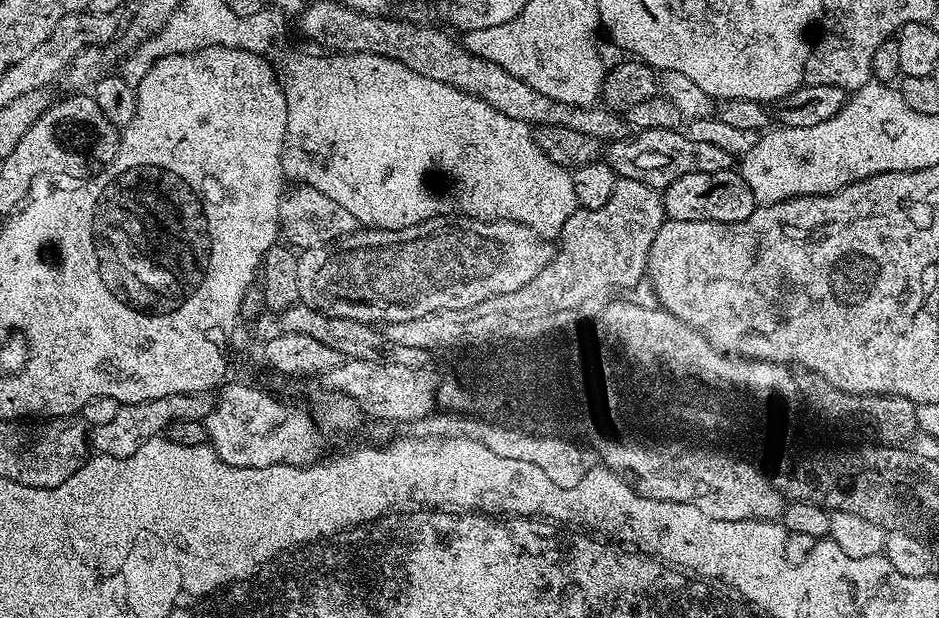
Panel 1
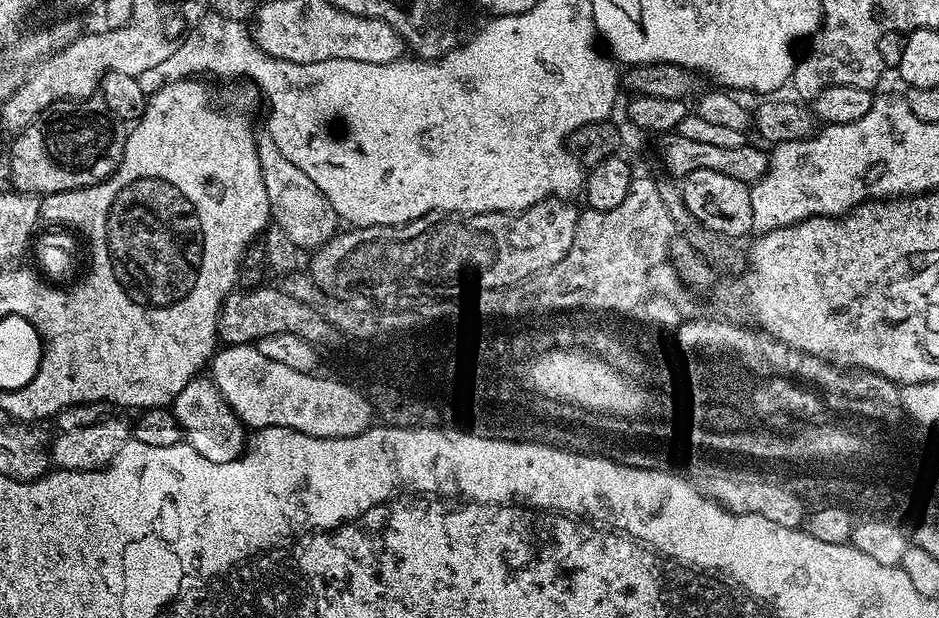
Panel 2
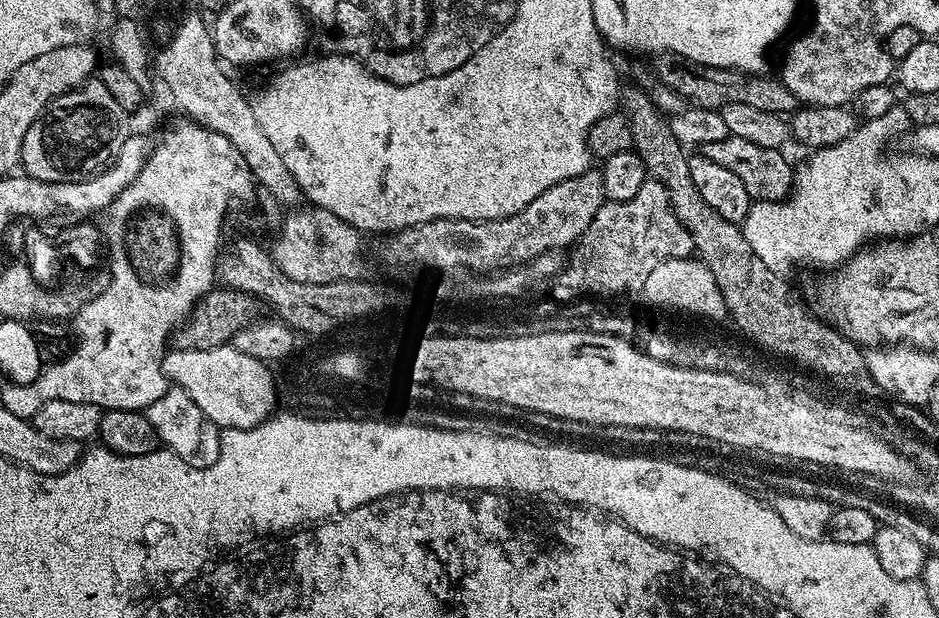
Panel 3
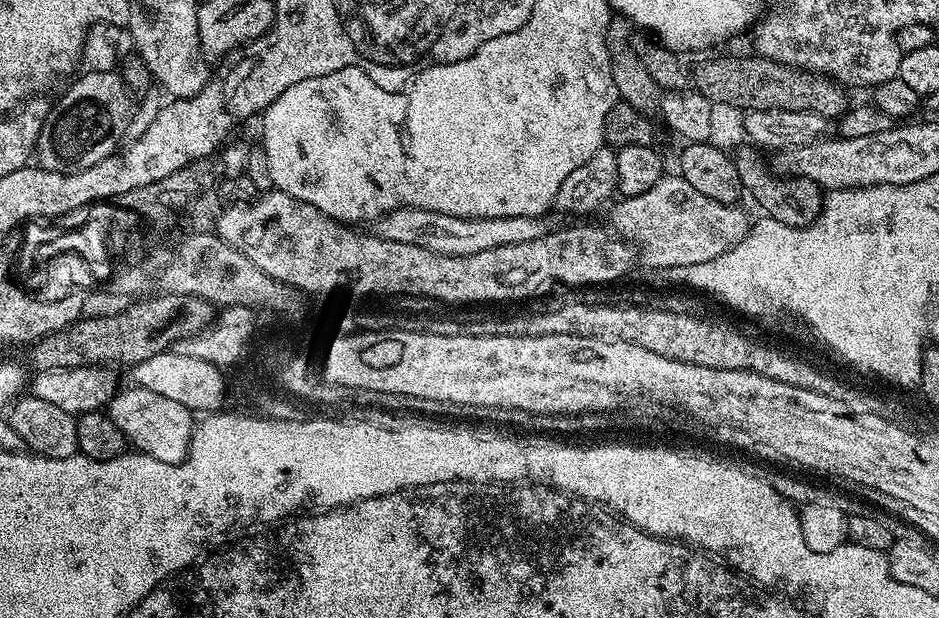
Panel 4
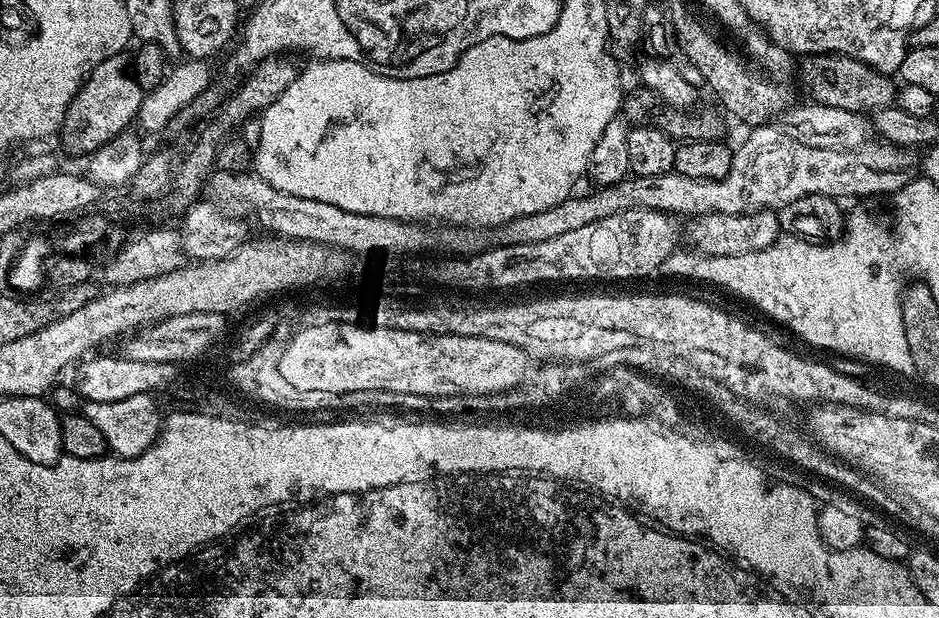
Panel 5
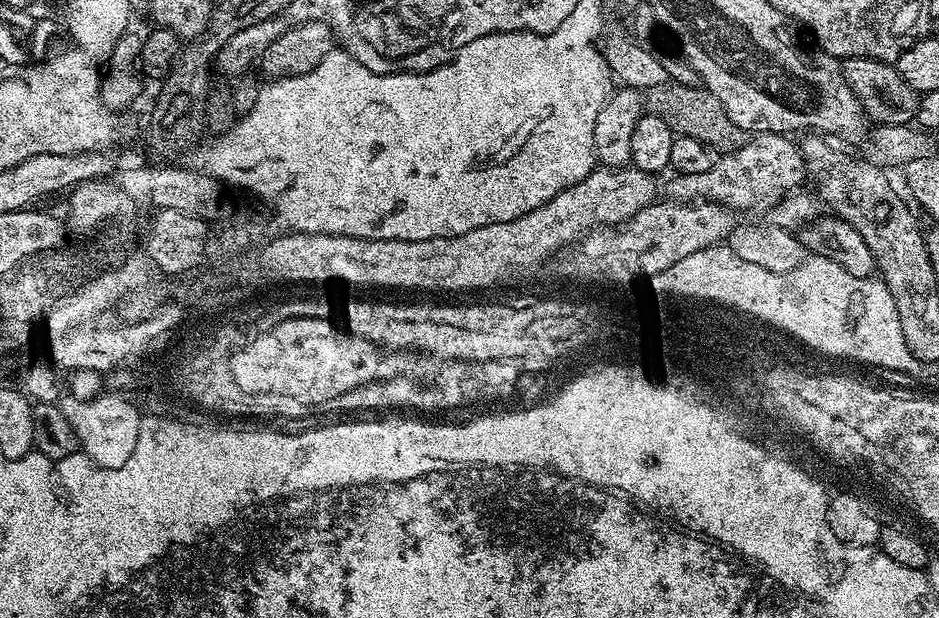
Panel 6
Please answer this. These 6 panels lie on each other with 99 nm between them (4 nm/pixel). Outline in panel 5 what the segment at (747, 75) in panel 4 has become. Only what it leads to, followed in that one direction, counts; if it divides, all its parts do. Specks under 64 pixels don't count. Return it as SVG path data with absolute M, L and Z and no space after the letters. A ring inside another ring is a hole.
M808 54L798 64L798 84L805 97L826 106L838 106L838 110L850 110L871 114L879 108L893 107L897 85L892 85L891 75L879 72L849 56L835 54Z

